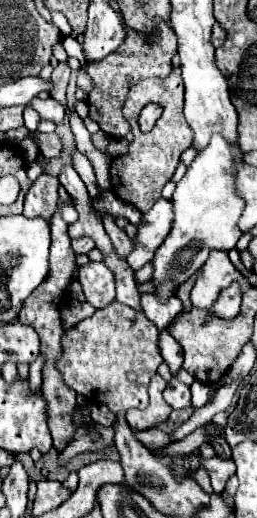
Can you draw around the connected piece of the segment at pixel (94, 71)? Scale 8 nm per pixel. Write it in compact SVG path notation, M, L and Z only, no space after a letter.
M162 22L158 26L158 36L154 36L150 40L142 38L138 32L128 28L128 38L124 38L124 42L118 46L116 52L108 54L106 58L102 58L96 64L86 66L90 78L96 82L96 88L88 94L90 118L96 120L108 136L124 138L130 132L130 124L122 116L122 106L124 106L124 98L126 98L130 86L134 86L142 78L152 78L152 76L166 78L172 70L170 60L174 54L176 54L176 34L172 32L172 28L166 22Z

